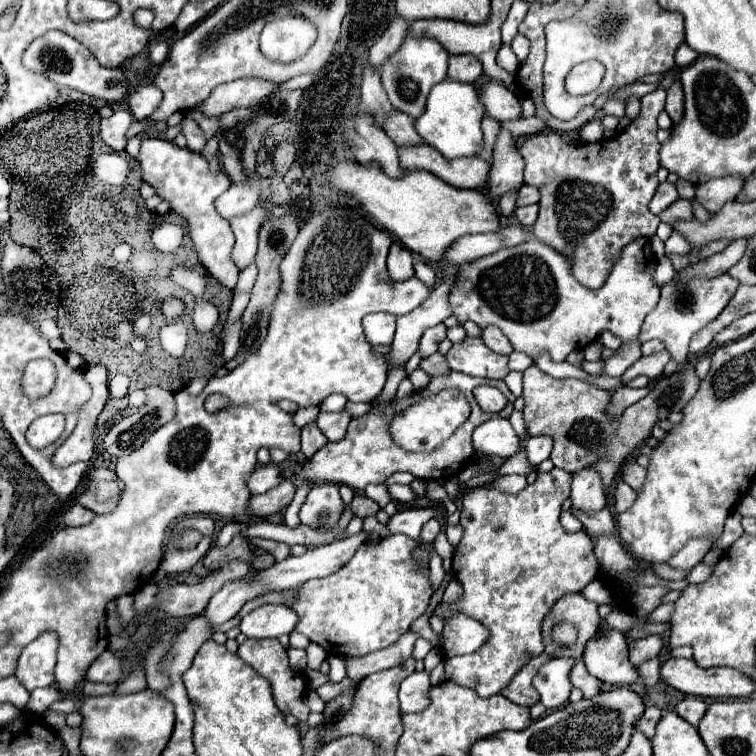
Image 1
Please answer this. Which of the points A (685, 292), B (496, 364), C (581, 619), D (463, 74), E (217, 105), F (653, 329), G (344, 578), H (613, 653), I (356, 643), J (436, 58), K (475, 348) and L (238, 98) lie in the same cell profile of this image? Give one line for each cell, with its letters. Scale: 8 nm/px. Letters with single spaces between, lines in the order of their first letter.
A F
B K
C
D
E L
G I
H
J

